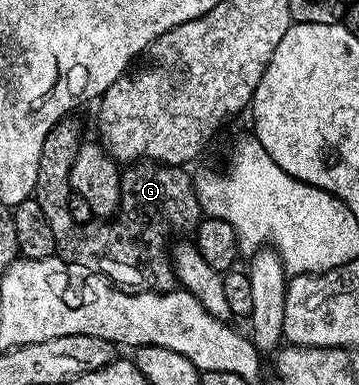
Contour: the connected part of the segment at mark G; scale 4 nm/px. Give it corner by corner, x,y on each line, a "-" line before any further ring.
67,115
62,120
57,121
52,127
52,131
48,131
48,139
44,139
44,151
40,151
40,171
36,171
36,187
32,194
32,200
40,203
40,211
44,211
45,217
48,218
48,223
52,227
52,235
56,235
56,247
58,248
57,256
64,261
69,261
71,265
79,265
82,269
90,269
94,273
100,273
103,277
109,279
115,286
125,287
130,291
169,291
175,288
176,278
174,275
174,266
172,264
172,240
170,236
173,233
182,233
178,235
190,235
197,230
200,222
204,217
204,205
198,195
196,188
196,181
193,176
189,177
186,174
185,168
177,165
161,165
158,161
139,161
137,163
130,163
121,170
122,186
120,187
120,203
118,204
118,212
109,219
95,219
84,223
76,223
76,219
72,219
72,211
68,211
68,199
72,196
70,188
70,172
72,171
72,163
78,154
78,148
84,144
84,137
82,137
82,125
77,121
77,116

